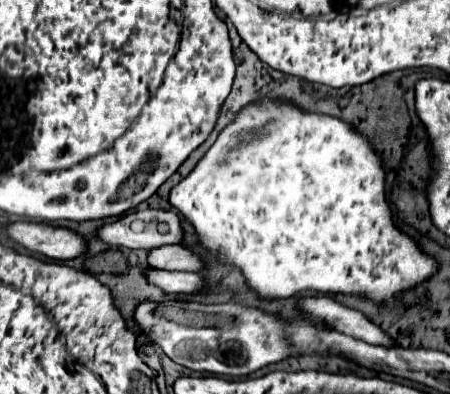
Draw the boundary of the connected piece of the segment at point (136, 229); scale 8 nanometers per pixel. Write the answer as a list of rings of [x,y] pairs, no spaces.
[[[145,209],[107,223],[101,227],[99,237],[111,245],[149,251],[163,245],[181,245],[183,229],[175,211]]]

